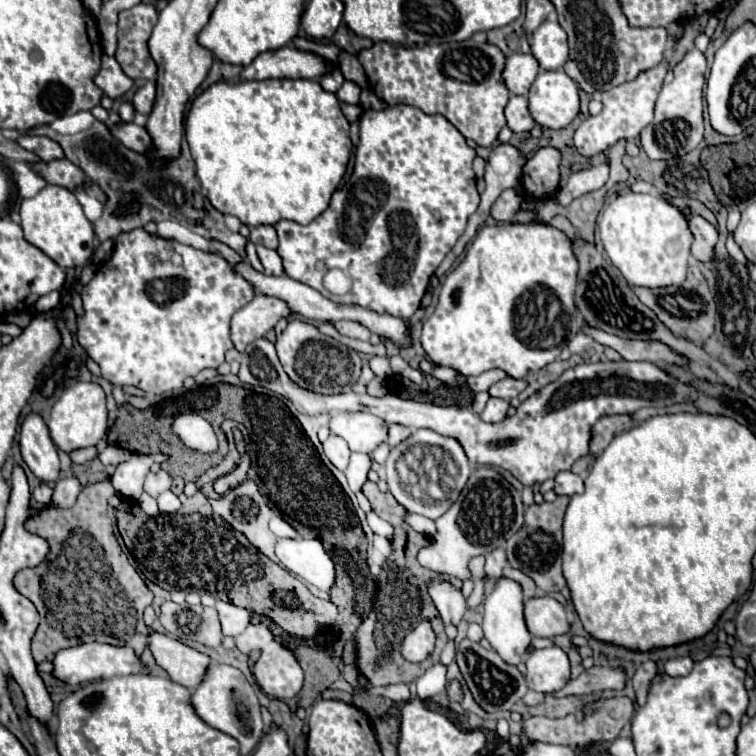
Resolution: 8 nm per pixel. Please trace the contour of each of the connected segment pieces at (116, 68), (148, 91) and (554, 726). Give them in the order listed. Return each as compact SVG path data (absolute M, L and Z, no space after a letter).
M101 56L101 70L95 76L95 84L113 100L121 98L131 86L133 80L125 76L119 62L113 56Z
M149 80L145 86L137 88L133 96L133 108L137 112L149 114L149 110L153 110L153 102L155 102L155 80Z
M617 696L617 698L609 698L603 702L595 702L591 708L591 712L585 714L585 718L579 722L575 720L573 714L559 718L559 720L551 720L551 718L529 718L523 722L523 734L529 740L539 740L539 742L547 742L547 744L565 744L565 746L587 746L595 740L615 740L617 734L621 732L621 728L631 720L633 716L633 702L625 696Z

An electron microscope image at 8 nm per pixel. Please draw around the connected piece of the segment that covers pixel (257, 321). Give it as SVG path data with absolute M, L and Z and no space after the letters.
M257 294L249 304L239 308L231 318L231 342L243 352L247 344L265 336L279 318L289 318L291 310L279 298Z

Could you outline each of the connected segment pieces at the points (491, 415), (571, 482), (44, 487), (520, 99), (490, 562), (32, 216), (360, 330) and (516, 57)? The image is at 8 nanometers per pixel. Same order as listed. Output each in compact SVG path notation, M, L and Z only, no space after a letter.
M489 398L485 410L481 412L483 422L501 422L507 416L509 402L503 398Z
M561 472L555 476L555 492L561 496L573 496L573 494L581 494L583 490L583 478L573 474L573 472Z
M41 482L41 484L33 490L33 498L35 498L35 502L41 504L41 506L47 506L47 504L51 502L51 496L53 496L53 488L51 488L49 484L45 484L45 482Z
M511 96L509 104L505 108L505 118L513 132L517 132L517 134L531 132L535 122L533 122L533 116L529 114L527 96Z
M497 548L497 550L487 554L487 564L485 564L487 576L491 576L491 578L501 576L501 570L505 566L507 566L507 558L505 558L505 550L503 548Z
M47 184L37 196L23 200L21 204L21 228L25 240L43 250L61 268L81 268L93 254L93 226L85 218L75 194L63 186Z
M341 320L341 322L333 322L333 326L337 328L339 334L349 336L349 338L359 338L359 340L369 340L371 332L369 328L365 328L359 322L351 322L351 320Z
M511 54L503 70L503 80L511 94L527 94L537 72L539 66L533 54Z

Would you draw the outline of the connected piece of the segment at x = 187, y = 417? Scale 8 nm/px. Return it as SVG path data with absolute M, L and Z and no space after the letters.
M189 411L175 416L171 432L183 442L185 448L201 454L217 452L217 436L213 426L198 412Z

